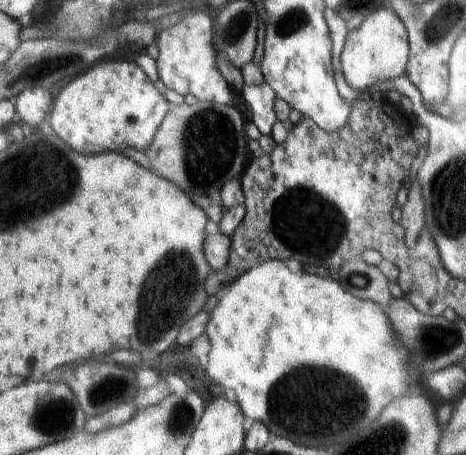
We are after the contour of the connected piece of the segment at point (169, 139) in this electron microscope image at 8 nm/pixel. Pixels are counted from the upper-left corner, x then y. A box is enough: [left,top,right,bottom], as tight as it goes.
[146,102,247,202]

